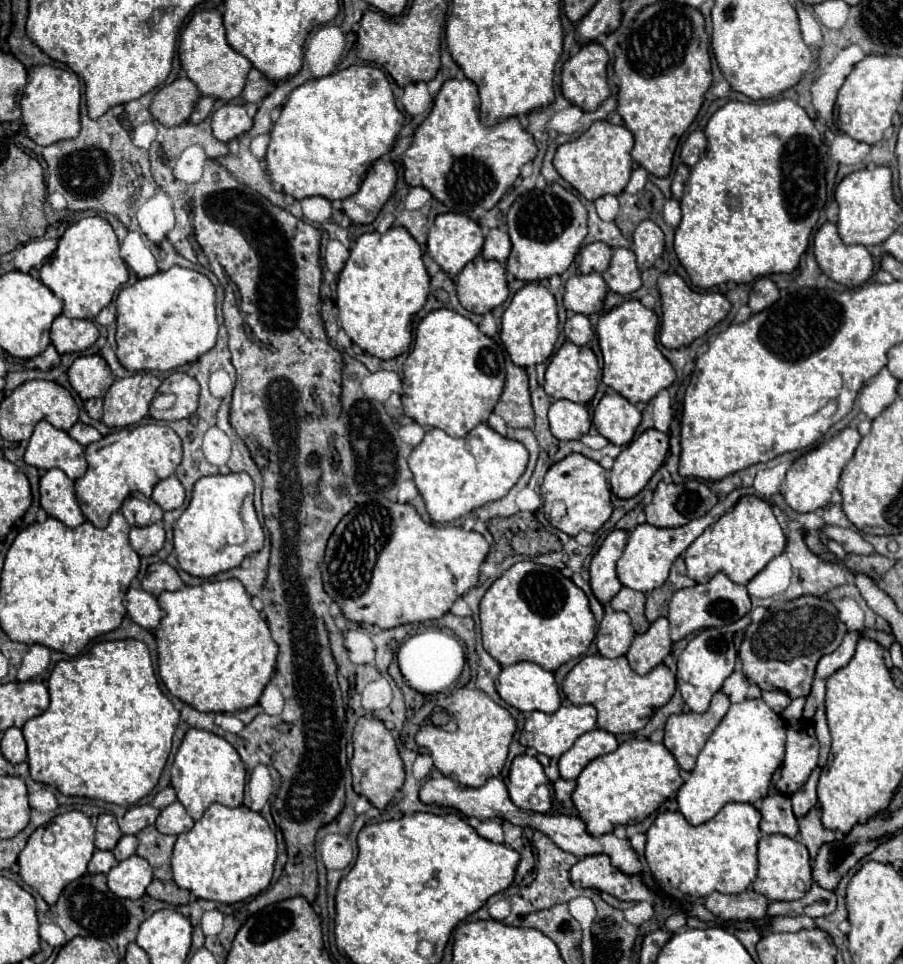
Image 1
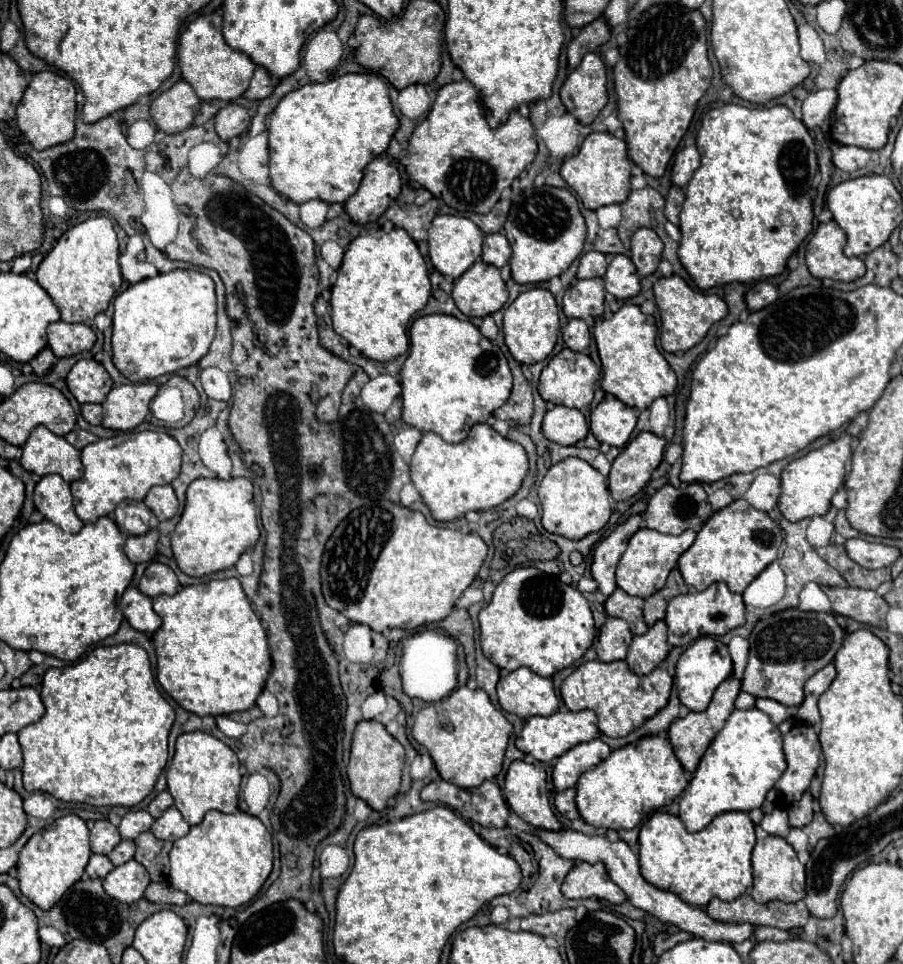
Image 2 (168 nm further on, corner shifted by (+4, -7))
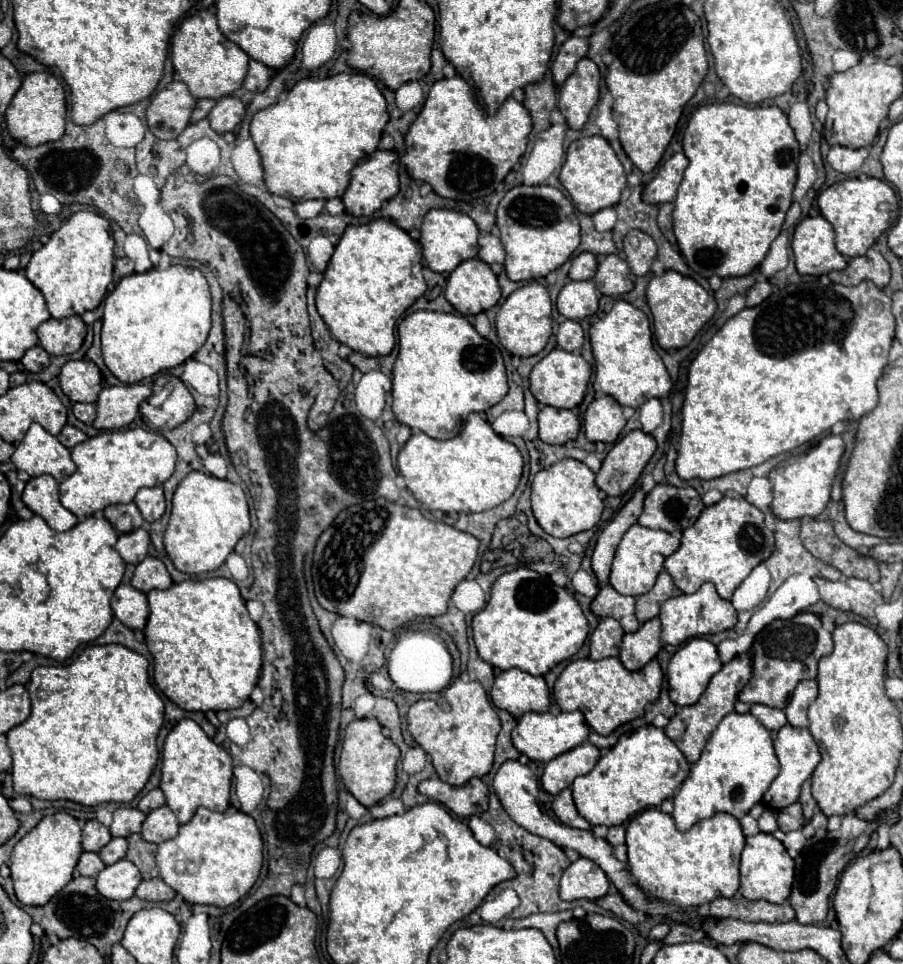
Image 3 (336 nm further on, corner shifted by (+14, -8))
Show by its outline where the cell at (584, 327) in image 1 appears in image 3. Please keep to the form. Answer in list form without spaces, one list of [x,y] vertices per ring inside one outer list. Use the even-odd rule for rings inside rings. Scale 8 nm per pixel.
[[[564,320],[556,332],[558,346],[566,352],[574,352],[584,344],[584,330],[576,320]]]

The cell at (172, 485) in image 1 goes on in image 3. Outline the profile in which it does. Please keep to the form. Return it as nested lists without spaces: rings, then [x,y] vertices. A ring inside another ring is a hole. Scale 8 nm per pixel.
[[[160,486],[138,490],[138,494],[134,498],[134,504],[138,506],[138,510],[142,512],[142,516],[144,516],[146,522],[158,520],[164,514],[164,510],[166,510],[164,492],[162,492]]]

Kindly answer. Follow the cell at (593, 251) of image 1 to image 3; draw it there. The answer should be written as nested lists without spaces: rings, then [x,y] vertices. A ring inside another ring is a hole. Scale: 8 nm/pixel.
[[[582,252],[572,260],[568,278],[570,280],[590,280],[596,274],[596,268],[598,268],[596,256],[592,252]]]

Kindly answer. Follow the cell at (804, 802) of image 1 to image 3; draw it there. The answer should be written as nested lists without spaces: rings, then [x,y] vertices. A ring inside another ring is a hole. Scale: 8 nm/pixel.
[[[800,802],[790,804],[788,808],[778,810],[778,826],[782,832],[792,832],[800,830],[804,826],[804,816],[802,816],[802,806]]]

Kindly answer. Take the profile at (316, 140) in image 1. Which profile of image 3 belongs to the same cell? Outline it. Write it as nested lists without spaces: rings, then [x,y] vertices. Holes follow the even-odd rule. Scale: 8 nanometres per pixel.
[[[356,72],[336,74],[324,80],[300,80],[294,88],[282,92],[275,104],[256,112],[250,124],[250,136],[260,152],[262,166],[266,168],[266,188],[272,194],[296,200],[340,198],[348,188],[350,170],[356,162],[378,148],[388,118],[384,96],[376,82],[366,74]]]

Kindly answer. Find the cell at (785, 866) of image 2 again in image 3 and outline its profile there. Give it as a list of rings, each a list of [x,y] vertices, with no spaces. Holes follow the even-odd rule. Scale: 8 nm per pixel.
[[[766,832],[746,838],[740,862],[740,892],[744,898],[782,904],[790,896],[792,880],[794,880],[794,860],[788,856],[784,844],[778,838]]]

